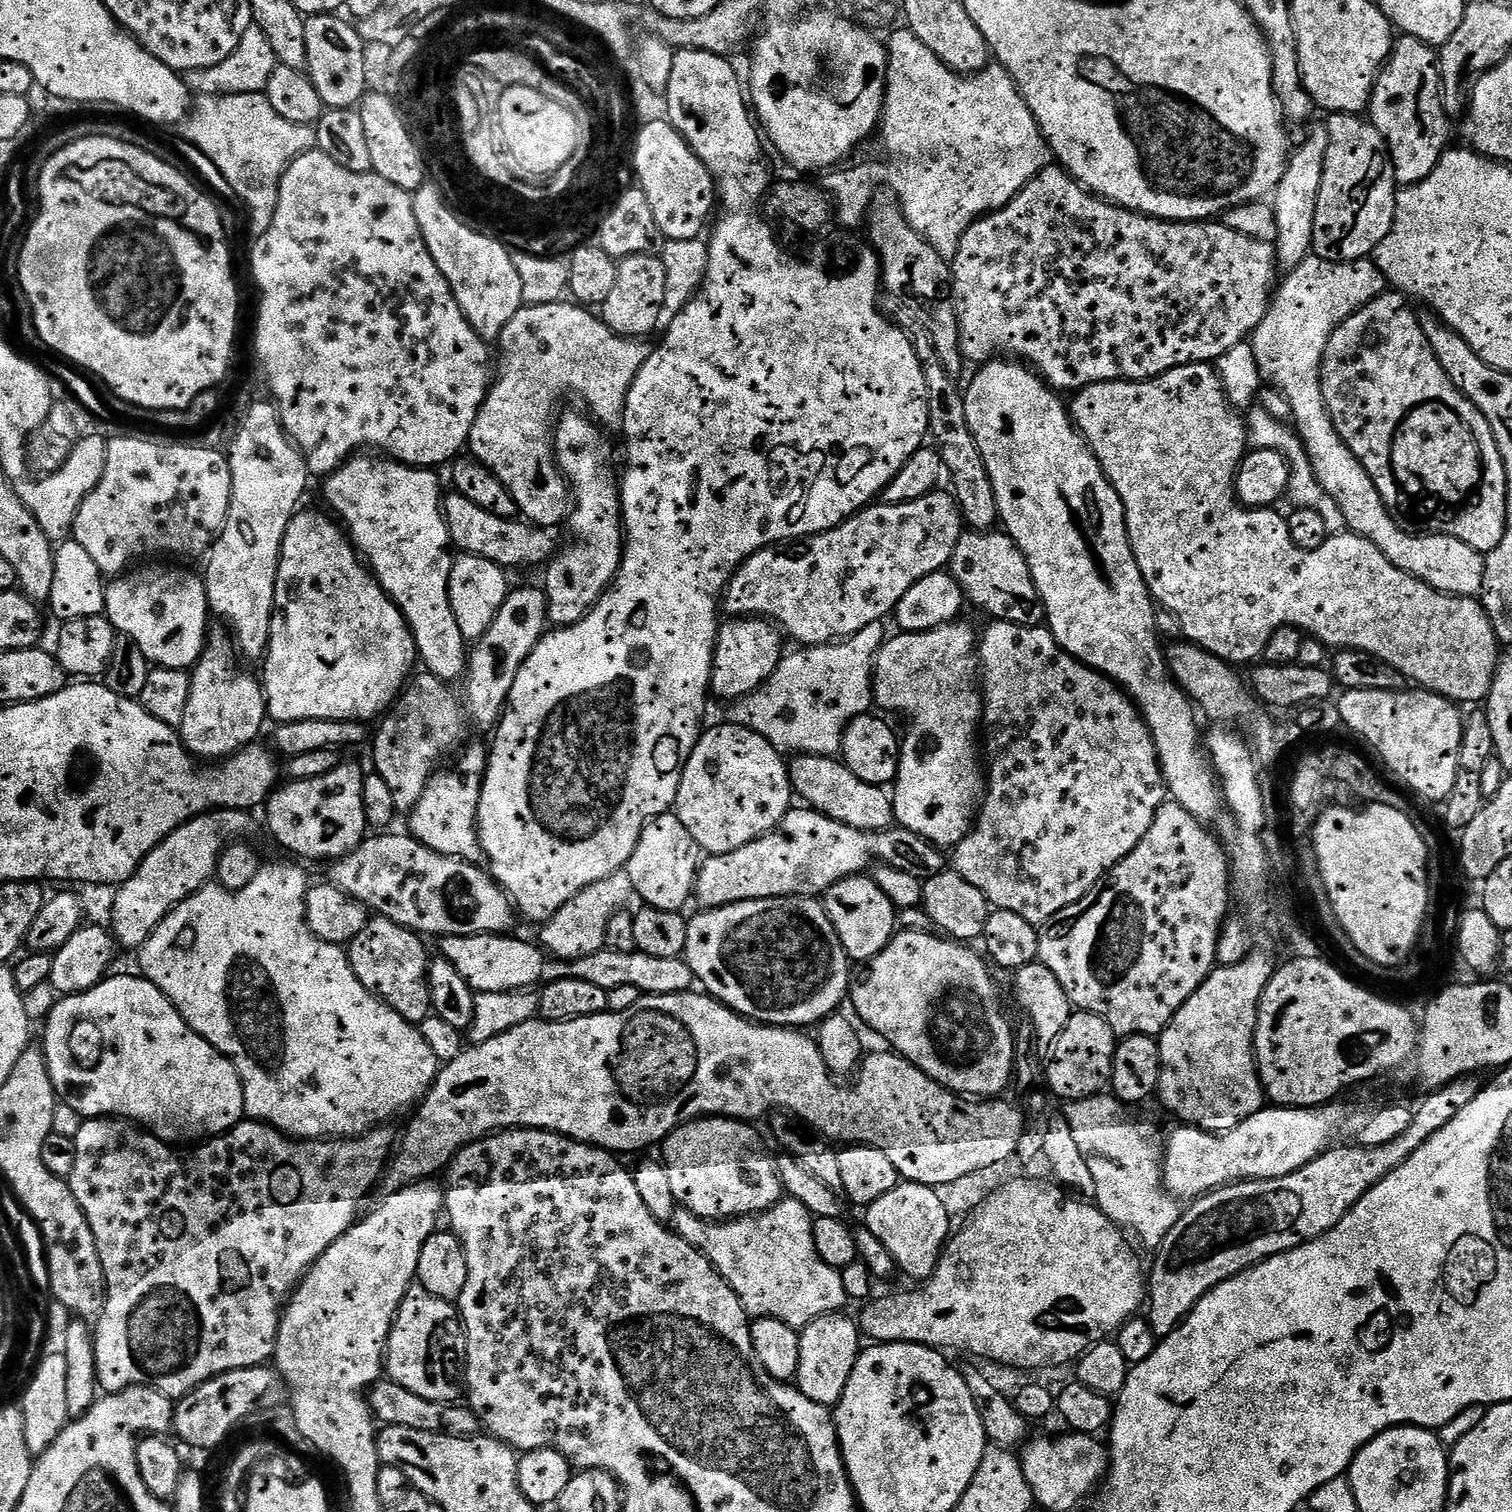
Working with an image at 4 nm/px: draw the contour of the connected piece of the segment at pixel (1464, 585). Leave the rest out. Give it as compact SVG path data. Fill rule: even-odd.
M1313 254L1307 256L1297 268L1291 269L1285 276L1288 277L1285 280L1283 277L1275 289L1272 303L1268 305L1266 318L1262 318L1262 322L1253 330L1250 343L1245 342L1234 346L1234 350L1226 350L1226 354L1222 354L1220 359L1215 361L1214 367L1219 372L1220 379L1224 381L1224 391L1228 393L1228 400L1232 403L1232 407L1237 410L1248 410L1257 403L1260 376L1266 383L1273 384L1288 399L1288 408L1292 411L1291 423L1300 435L1300 441L1304 443L1304 449L1310 458L1310 466L1322 490L1326 490L1326 494L1330 494L1330 498L1338 502L1338 510L1342 510L1345 529L1353 536L1361 536L1374 542L1374 546L1378 546L1378 550L1382 550L1382 554L1386 554L1386 558L1391 564L1398 566L1398 570L1426 582L1431 588L1437 588L1439 592L1447 592L1449 596L1479 597L1484 577L1482 553L1466 546L1466 542L1458 542L1458 538L1453 536L1413 534L1407 527L1399 528L1395 518L1392 517L1395 515L1382 502L1370 474L1366 474L1362 462L1354 458L1346 442L1342 442L1342 438L1334 430L1334 422L1330 418L1322 395L1320 365L1324 362L1326 346L1331 344L1332 337L1341 331L1342 326L1359 308L1378 298L1389 287L1382 270L1378 270L1376 261L1372 258L1323 260L1321 256Z

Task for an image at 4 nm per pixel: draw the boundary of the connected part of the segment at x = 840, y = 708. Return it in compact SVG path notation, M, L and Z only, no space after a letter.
M883 623L871 624L858 634L837 640L831 644L804 646L791 656L785 655L771 678L757 688L751 696L742 696L731 705L727 719L743 728L752 728L766 742L770 742L782 754L835 757L840 751L846 726L854 718L865 715L873 707L872 673L874 657L886 639Z

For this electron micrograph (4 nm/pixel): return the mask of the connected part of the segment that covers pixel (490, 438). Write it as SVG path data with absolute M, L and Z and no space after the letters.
M575 302L530 304L520 308L518 314L514 314L514 318L510 318L510 322L506 322L502 330L498 341L500 377L497 380L495 377L494 383L489 387L484 404L478 410L478 418L474 418L474 426L468 435L467 447L470 449L471 459L489 468L508 487L519 515L537 528L552 530L557 527L555 524L563 525L570 511L570 489L556 465L556 453L552 446L556 403L567 392L573 392L588 403L587 411L605 429L612 428L615 424L617 427L624 418L630 386L650 351L643 339L616 335L597 313L595 316L592 312L595 311Z

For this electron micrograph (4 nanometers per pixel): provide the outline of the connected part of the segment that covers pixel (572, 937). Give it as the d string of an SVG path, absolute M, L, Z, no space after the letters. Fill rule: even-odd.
M621 870L610 874L610 878L602 878L602 882L594 882L586 886L586 890L574 894L574 898L570 898L558 909L541 927L544 929L540 932L539 943L545 953L553 957L556 955L555 959L560 962L593 956L595 952L606 947L604 939L606 926L610 926L610 918L627 909L631 900L634 900L634 893L628 871Z

